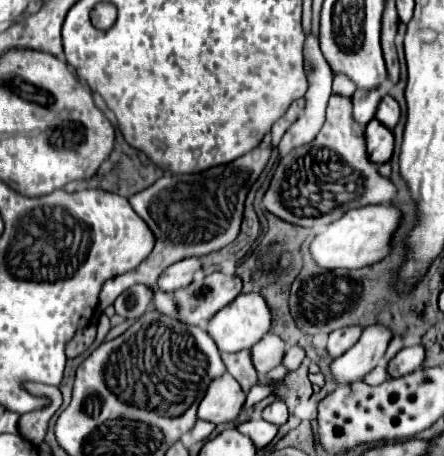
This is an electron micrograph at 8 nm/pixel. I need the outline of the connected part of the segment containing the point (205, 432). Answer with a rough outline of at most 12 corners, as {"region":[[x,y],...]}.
{"region":[[197,420],[193,426],[195,440],[207,440],[215,430],[213,422]]}

